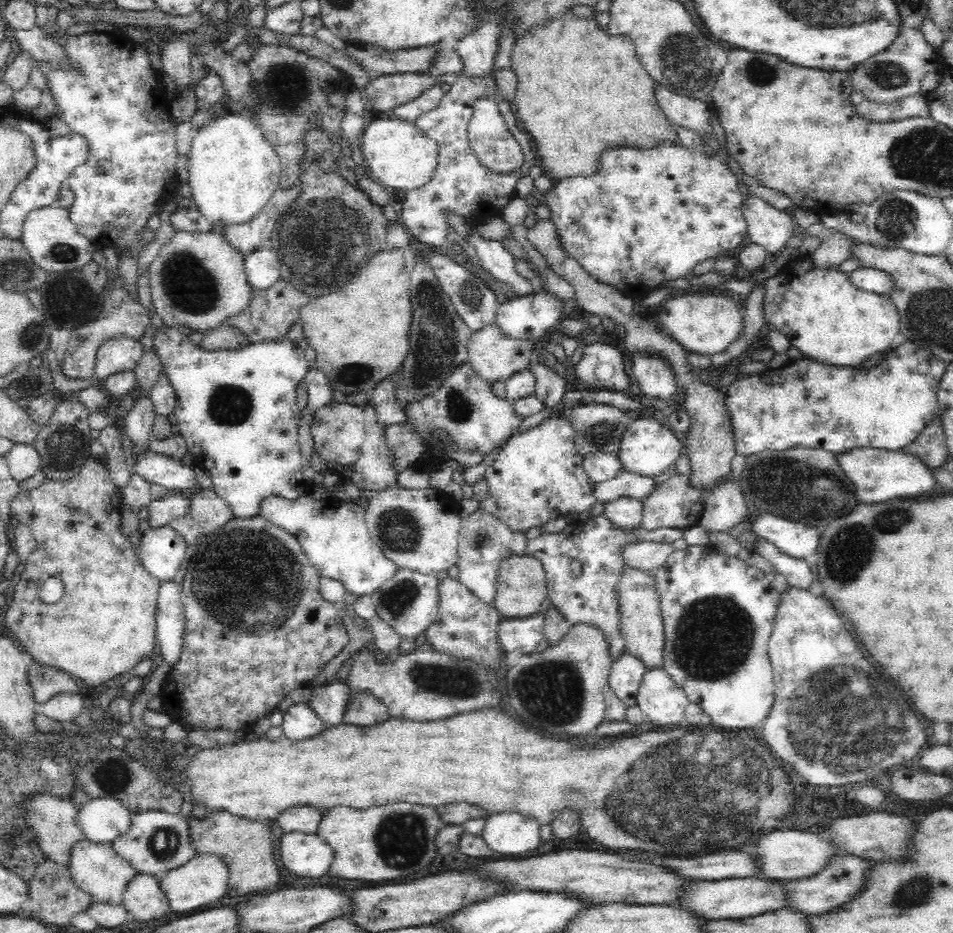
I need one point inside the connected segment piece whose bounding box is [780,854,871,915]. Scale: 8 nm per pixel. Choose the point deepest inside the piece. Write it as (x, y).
(833, 886)

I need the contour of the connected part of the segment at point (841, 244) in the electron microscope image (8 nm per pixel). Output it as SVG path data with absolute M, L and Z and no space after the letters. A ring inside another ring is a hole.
M836 230L825 231L821 236L822 244L810 259L816 268L838 267L849 257L850 241L842 239Z

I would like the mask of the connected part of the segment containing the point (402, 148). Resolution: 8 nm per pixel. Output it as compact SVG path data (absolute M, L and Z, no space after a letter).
M381 115L368 121L360 134L362 162L370 175L390 191L413 190L431 182L438 165L438 145L422 129L404 119Z

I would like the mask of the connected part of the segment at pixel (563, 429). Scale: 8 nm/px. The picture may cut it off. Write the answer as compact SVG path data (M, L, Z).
M565 415L551 416L527 431L512 435L485 471L487 496L478 509L488 511L513 531L524 533L568 512L584 512L596 502L593 484L578 455L574 429Z

